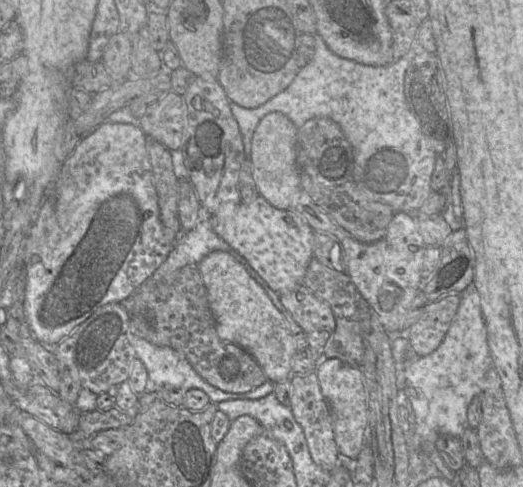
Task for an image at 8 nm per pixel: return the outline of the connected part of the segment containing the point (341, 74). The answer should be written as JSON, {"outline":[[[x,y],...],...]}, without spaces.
{"outline":[[[424,20],[416,33],[411,49],[394,63],[375,67],[360,64],[334,54],[319,34],[314,34],[314,54],[312,59],[300,68],[290,85],[263,105],[254,108],[243,108],[230,103],[231,112],[238,123],[242,136],[245,158],[251,157],[251,144],[255,129],[260,120],[271,112],[281,112],[287,116],[297,128],[307,120],[317,117],[328,117],[341,128],[350,143],[354,156],[353,177],[358,189],[370,200],[389,205],[394,212],[416,213],[428,198],[431,189],[431,178],[438,154],[431,148],[423,134],[419,122],[411,113],[405,97],[404,79],[413,58],[424,51],[436,53],[436,43],[432,24]]]}

